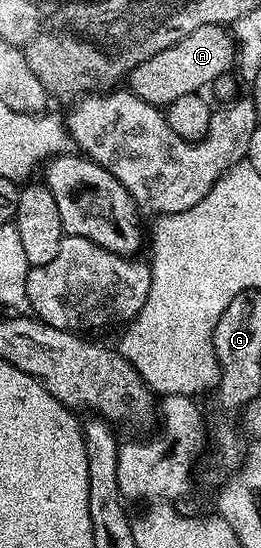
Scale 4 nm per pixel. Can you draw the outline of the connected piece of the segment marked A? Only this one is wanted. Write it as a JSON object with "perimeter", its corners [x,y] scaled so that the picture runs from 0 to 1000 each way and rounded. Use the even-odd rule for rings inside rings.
{"perimeter":[[[782,46],[648,89],[544,111],[490,133],[483,151],[510,173],[602,195],[640,195],[686,177],[770,168],[782,155],[881,130],[900,120],[900,104],[904,80],[885,62],[851,46]]]}

